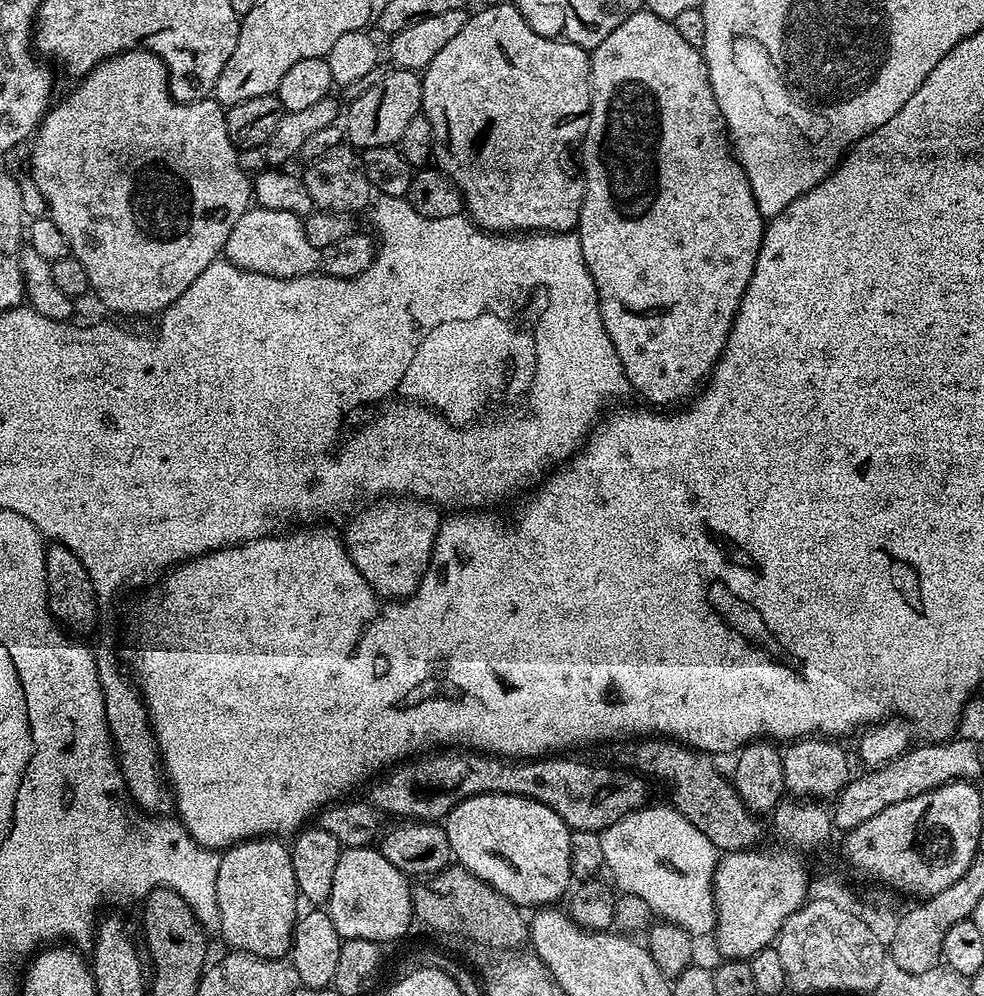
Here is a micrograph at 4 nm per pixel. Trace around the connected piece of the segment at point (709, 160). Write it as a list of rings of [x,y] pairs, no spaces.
[[[647,10],[630,14],[630,18],[626,18],[626,22],[622,22],[622,26],[618,26],[618,30],[614,30],[614,34],[610,34],[610,38],[606,38],[602,41],[597,48],[591,49],[590,59],[592,61],[592,109],[588,112],[588,131],[585,132],[582,141],[584,201],[582,202],[580,222],[578,225],[582,258],[594,278],[594,286],[598,290],[598,298],[600,299],[602,322],[606,326],[606,334],[610,338],[614,350],[618,350],[620,365],[624,368],[624,376],[627,378],[629,385],[631,385],[633,389],[637,388],[637,390],[652,403],[649,405],[680,406],[683,405],[680,403],[682,403],[684,399],[687,401],[689,398],[695,397],[697,393],[701,391],[702,385],[707,381],[708,377],[711,376],[712,371],[716,368],[716,363],[720,361],[720,355],[724,352],[724,347],[728,341],[728,335],[732,329],[736,312],[739,310],[742,298],[746,294],[746,288],[750,286],[750,278],[754,274],[754,266],[758,262],[758,250],[762,246],[766,217],[758,210],[758,202],[754,198],[754,190],[750,190],[750,182],[746,178],[744,168],[740,165],[740,159],[736,156],[732,147],[731,139],[724,126],[724,119],[720,117],[718,102],[714,98],[714,90],[710,86],[710,74],[708,73],[706,62],[704,61],[704,53],[701,49],[690,46],[690,42],[685,42],[682,38],[682,34],[678,34],[678,30],[672,25],[670,20],[658,18],[658,14]]]

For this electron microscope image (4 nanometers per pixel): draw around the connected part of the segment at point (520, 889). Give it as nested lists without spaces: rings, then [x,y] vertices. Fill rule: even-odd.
[[[510,794],[475,796],[456,804],[454,810],[450,810],[450,814],[444,817],[442,827],[446,830],[446,838],[450,842],[455,863],[461,868],[470,870],[470,874],[482,878],[482,882],[494,886],[498,894],[510,898],[510,902],[519,904],[521,909],[539,910],[560,902],[556,900],[565,899],[574,880],[571,870],[572,832],[568,824],[562,822],[562,818],[554,814],[554,810],[550,810],[550,806],[542,806],[542,802],[534,802],[525,796]]]

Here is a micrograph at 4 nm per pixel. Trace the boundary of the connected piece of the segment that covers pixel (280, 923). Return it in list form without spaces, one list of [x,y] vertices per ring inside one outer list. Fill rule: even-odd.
[[[257,838],[254,840],[244,840],[241,844],[233,844],[231,848],[223,849],[220,865],[218,866],[218,910],[220,911],[220,922],[218,931],[224,935],[224,940],[232,950],[249,952],[255,956],[265,956],[267,960],[280,960],[289,955],[292,946],[292,930],[296,926],[298,911],[296,912],[296,900],[300,896],[298,882],[294,878],[294,862],[289,845],[280,838]]]

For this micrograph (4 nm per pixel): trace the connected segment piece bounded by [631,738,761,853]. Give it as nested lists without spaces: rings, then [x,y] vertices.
[[[644,738],[633,744],[636,745],[632,748],[631,767],[649,781],[665,784],[672,799],[669,800],[671,807],[698,826],[717,850],[721,853],[747,852],[759,845],[756,843],[760,840],[761,821],[743,804],[733,781],[712,765],[711,755],[667,738]]]

